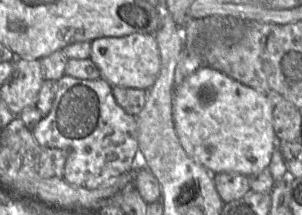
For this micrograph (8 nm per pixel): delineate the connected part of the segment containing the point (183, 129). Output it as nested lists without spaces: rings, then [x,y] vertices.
[[[200,66],[179,86],[174,85],[173,121],[189,157],[212,173],[257,174],[268,168],[276,147],[274,104],[263,93],[211,68]]]

